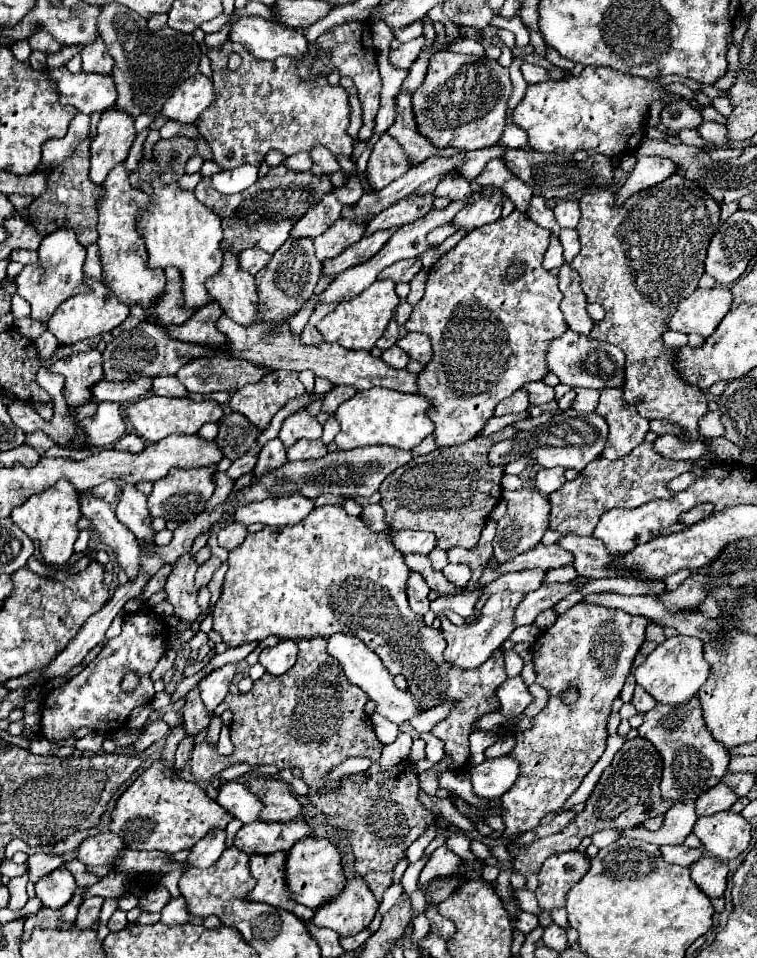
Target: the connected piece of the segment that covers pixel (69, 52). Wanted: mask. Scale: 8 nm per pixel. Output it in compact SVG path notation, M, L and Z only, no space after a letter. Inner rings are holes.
M61 48L57 54L47 54L47 66L49 68L61 68L67 64L69 58L73 58L75 54L79 54L83 48Z

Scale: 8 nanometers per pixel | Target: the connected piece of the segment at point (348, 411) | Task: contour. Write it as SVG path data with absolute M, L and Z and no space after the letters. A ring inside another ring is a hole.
M387 388L359 390L335 412L335 418L341 424L341 432L335 436L335 446L339 450L349 450L369 444L389 444L401 450L411 450L433 432L433 422L425 416L427 406L429 402L421 394L403 394Z

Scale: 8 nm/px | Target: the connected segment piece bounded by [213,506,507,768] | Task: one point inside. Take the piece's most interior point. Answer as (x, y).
(330, 573)

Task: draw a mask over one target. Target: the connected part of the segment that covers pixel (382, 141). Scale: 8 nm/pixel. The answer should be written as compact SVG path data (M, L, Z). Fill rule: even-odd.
M381 134L381 138L375 142L375 150L371 152L369 164L367 164L367 180L373 190L381 190L397 176L403 176L409 168L405 150L391 134Z

